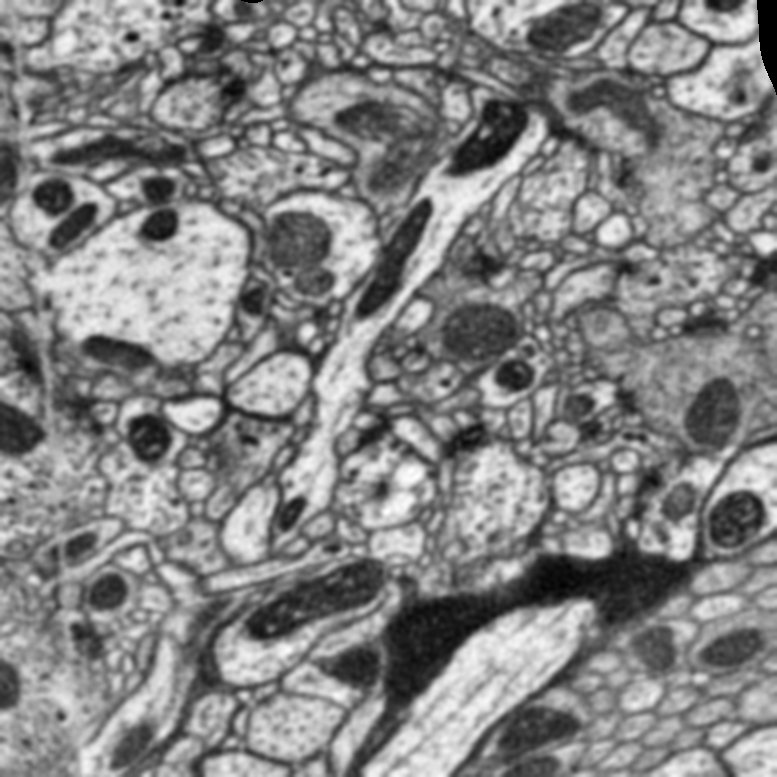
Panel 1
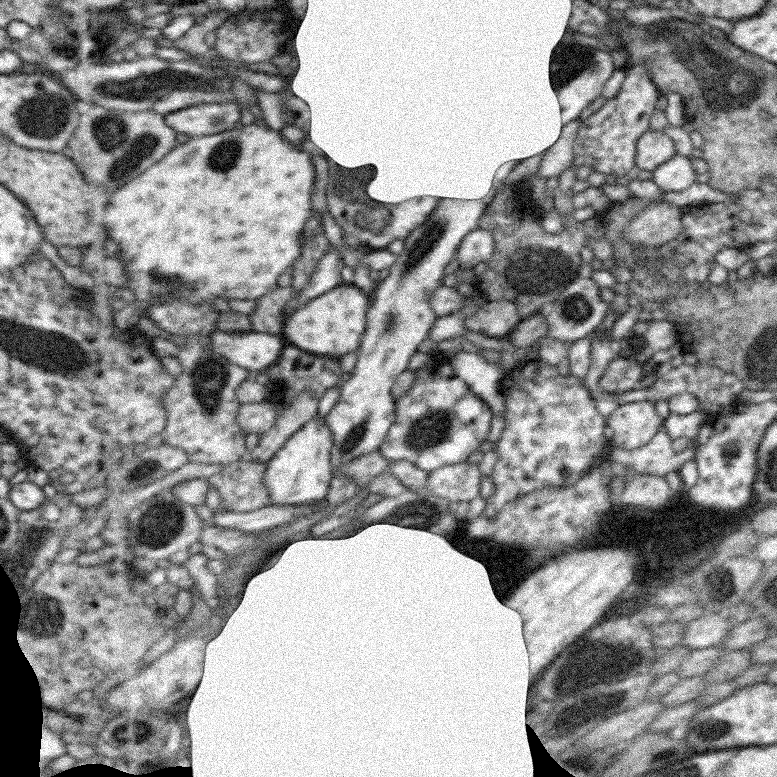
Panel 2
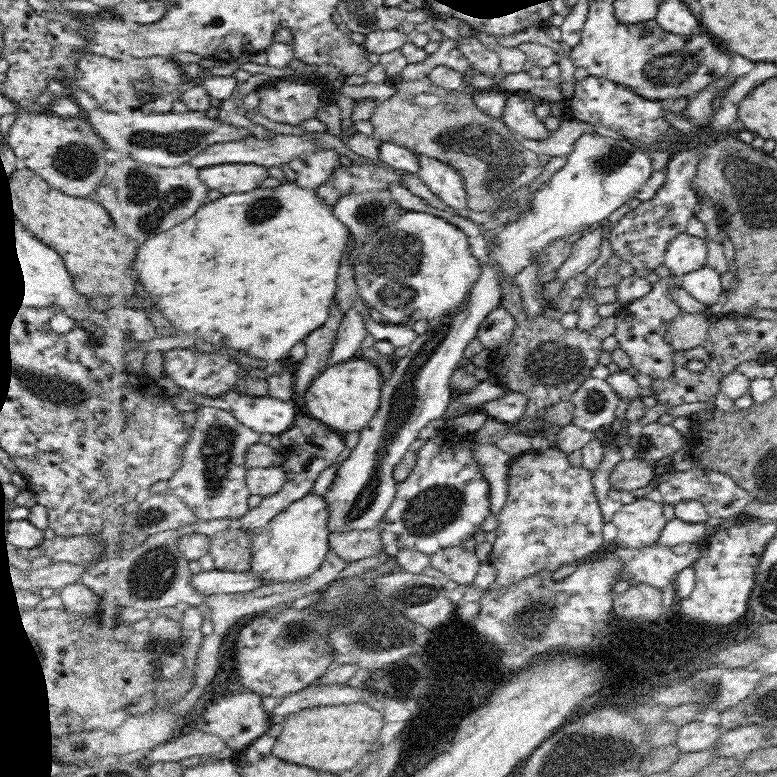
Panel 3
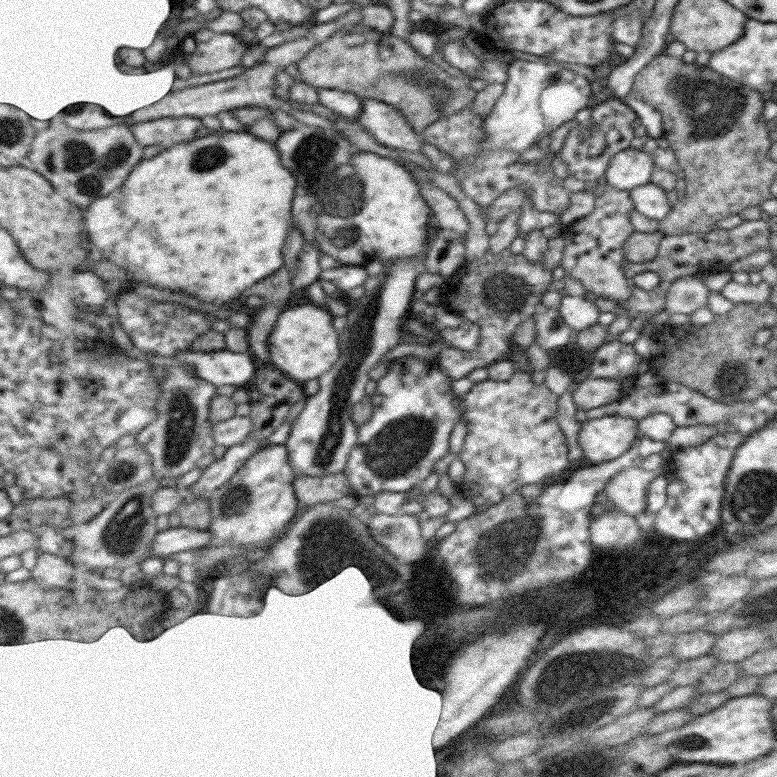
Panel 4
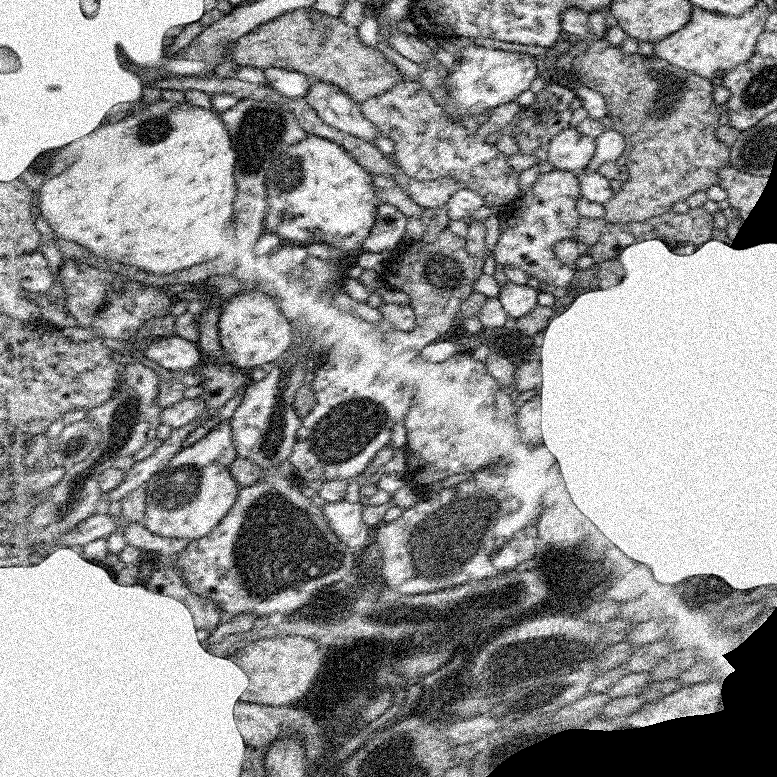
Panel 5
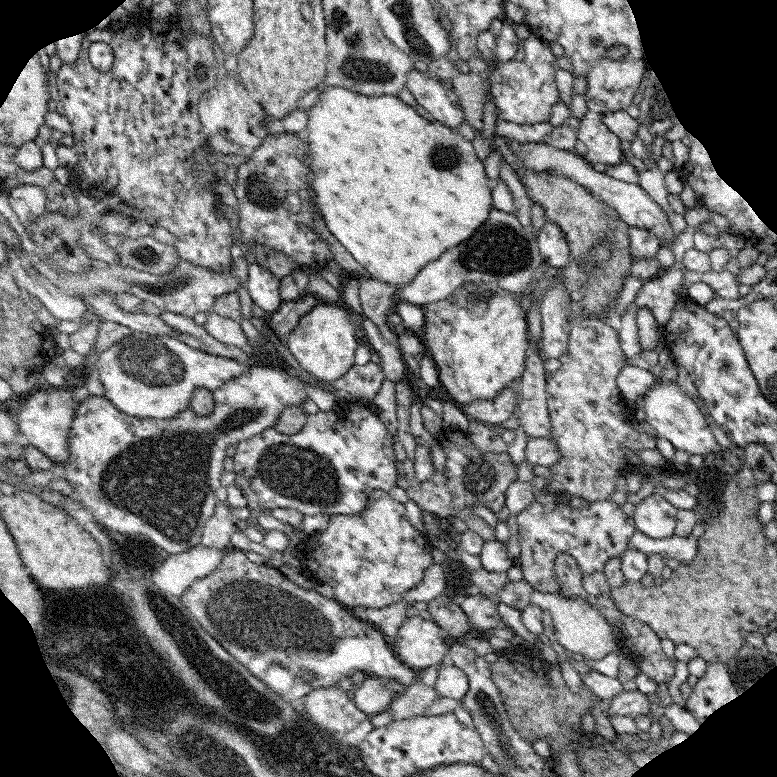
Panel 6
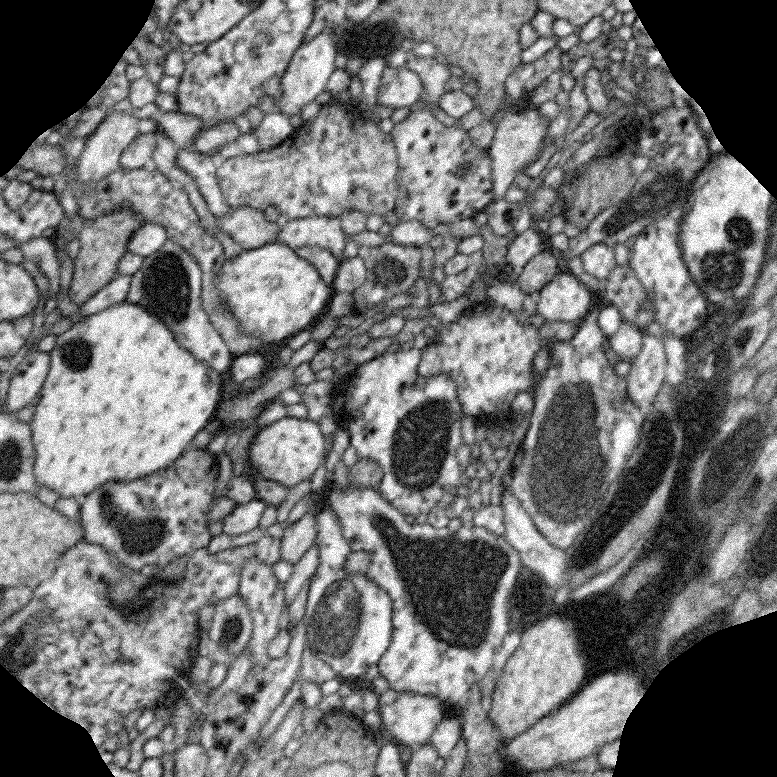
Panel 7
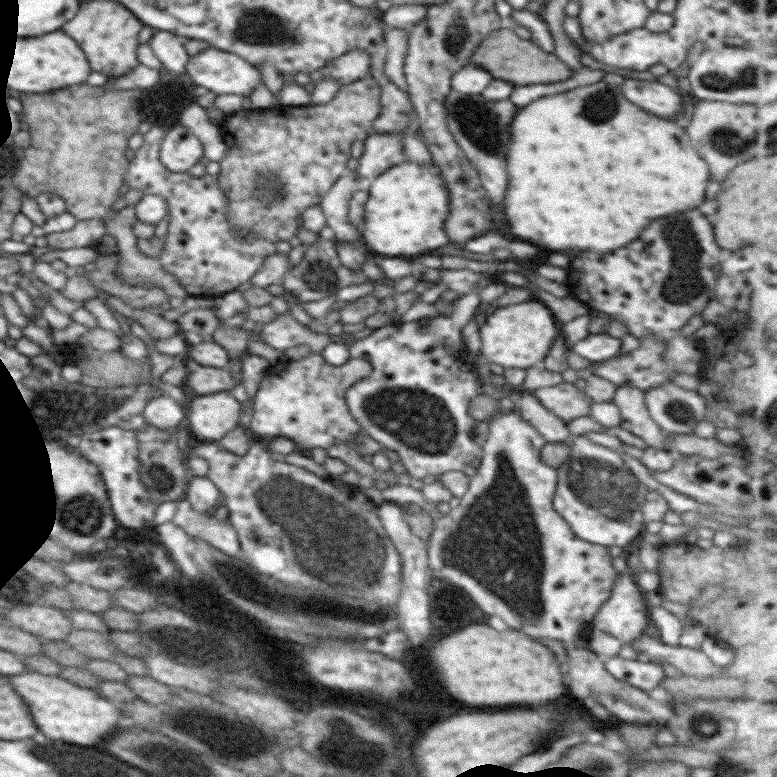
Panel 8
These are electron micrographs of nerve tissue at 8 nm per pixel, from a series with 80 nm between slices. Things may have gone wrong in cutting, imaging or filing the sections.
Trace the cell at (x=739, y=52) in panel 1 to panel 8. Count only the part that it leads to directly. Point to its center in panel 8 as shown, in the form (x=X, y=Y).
(x=39, y=66)

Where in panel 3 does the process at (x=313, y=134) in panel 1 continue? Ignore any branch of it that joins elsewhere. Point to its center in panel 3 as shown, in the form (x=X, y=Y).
(x=443, y=180)

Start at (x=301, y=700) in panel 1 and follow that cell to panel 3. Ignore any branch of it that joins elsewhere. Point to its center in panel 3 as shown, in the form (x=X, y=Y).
(x=328, y=738)

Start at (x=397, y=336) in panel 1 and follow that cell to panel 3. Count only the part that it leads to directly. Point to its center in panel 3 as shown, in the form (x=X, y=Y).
(x=498, y=330)

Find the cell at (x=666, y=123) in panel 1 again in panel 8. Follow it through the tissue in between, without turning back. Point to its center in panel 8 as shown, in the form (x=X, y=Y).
(x=77, y=136)

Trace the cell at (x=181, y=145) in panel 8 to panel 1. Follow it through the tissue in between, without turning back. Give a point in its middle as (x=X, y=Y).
(x=592, y=207)

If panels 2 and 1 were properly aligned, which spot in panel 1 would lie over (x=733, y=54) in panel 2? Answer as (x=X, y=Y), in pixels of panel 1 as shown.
(x=673, y=113)

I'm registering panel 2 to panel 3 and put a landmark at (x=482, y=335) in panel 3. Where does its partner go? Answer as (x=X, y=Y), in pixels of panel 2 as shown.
(x=463, y=251)

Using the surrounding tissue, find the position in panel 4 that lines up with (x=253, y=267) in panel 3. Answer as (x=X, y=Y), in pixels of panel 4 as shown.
(x=197, y=219)

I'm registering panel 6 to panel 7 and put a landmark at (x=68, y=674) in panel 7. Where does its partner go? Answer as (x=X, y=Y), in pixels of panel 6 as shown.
(x=140, y=89)

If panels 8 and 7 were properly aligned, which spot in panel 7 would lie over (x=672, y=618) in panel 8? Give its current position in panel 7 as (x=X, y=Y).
(x=383, y=763)

